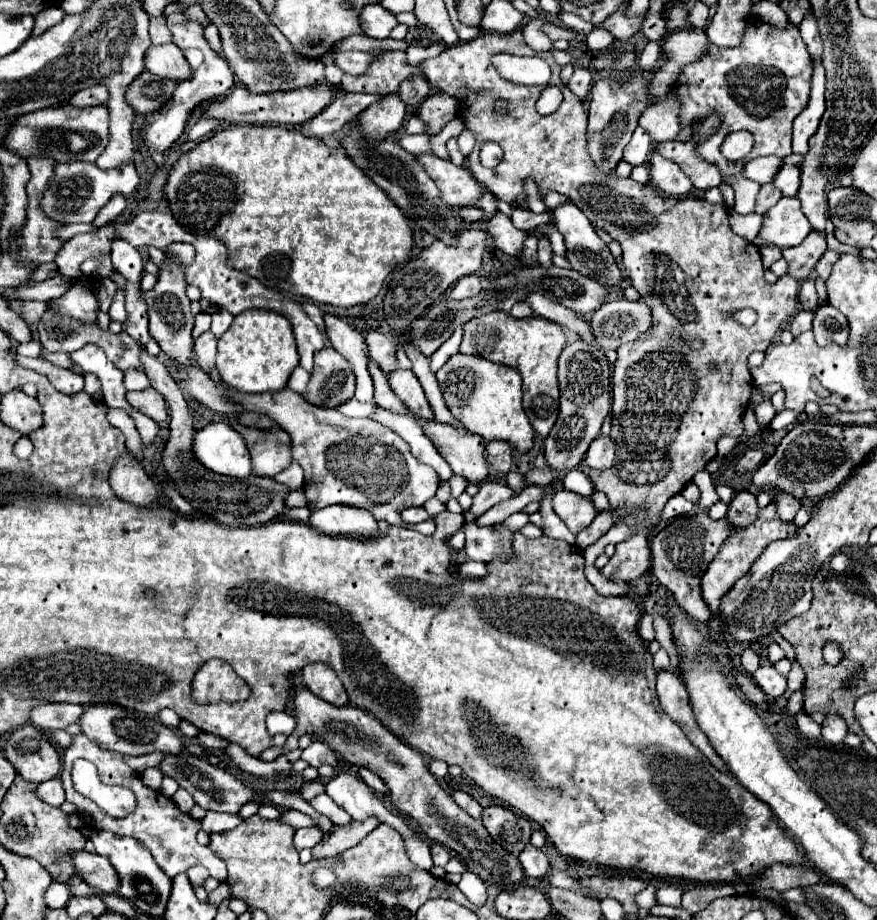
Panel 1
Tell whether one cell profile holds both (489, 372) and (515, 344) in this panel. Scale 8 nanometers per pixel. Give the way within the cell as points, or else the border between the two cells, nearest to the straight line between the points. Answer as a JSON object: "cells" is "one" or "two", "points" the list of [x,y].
{"cells":"two","points":[[460,352],[467,355],[476,355],[493,363],[512,367],[521,374],[523,409],[536,433]]}

